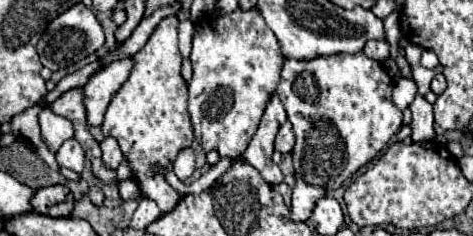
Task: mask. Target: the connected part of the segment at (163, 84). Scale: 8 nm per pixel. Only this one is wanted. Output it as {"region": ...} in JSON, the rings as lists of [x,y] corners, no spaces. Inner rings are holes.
{"region":[[[166,17],[150,35],[148,43],[134,55],[130,79],[112,97],[102,123],[104,135],[112,135],[120,143],[122,153],[128,157],[132,165],[132,179],[142,187],[142,193],[148,199],[156,201],[162,213],[170,213],[170,209],[174,209],[174,205],[180,201],[180,195],[160,175],[154,175],[152,167],[158,163],[170,169],[176,153],[190,147],[194,139],[190,115],[186,111],[188,89],[182,81],[180,65],[178,17]]]}

